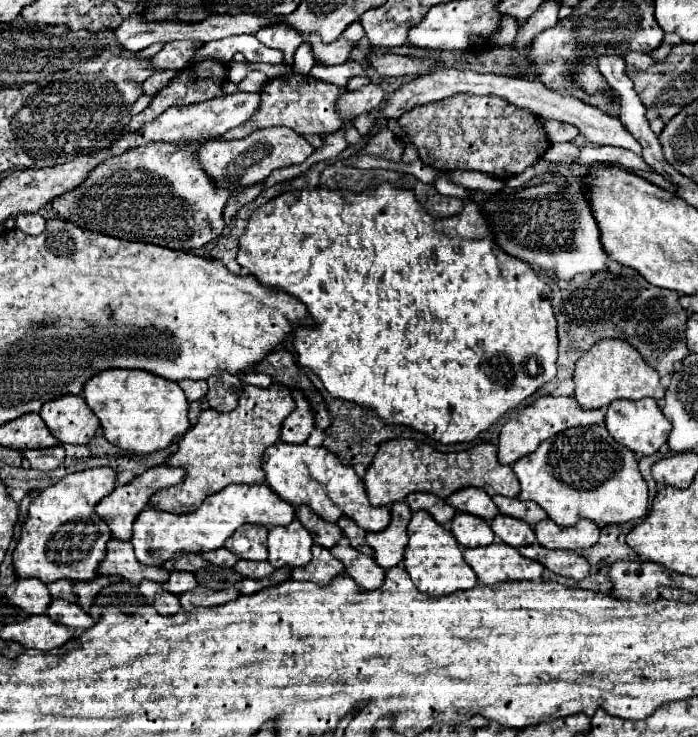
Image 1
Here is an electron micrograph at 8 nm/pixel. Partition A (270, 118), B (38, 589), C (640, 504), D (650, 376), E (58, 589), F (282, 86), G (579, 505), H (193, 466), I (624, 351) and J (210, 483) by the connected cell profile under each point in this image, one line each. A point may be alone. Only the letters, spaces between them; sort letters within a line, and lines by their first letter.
A F
B
C G
D I
E
H J

